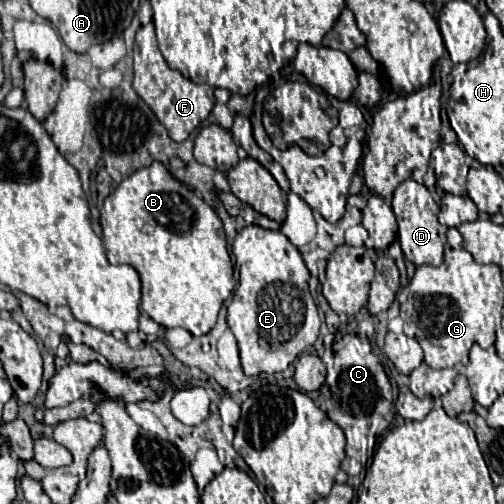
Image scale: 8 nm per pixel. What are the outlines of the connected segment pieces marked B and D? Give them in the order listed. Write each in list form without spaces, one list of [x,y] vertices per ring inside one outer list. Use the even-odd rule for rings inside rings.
[[[153,162],[147,168],[141,168],[127,176],[107,198],[101,208],[101,226],[103,226],[103,244],[111,264],[129,264],[133,266],[143,284],[141,308],[157,324],[169,328],[181,326],[193,336],[207,334],[215,322],[219,308],[225,298],[231,296],[235,288],[233,264],[227,252],[227,240],[223,232],[221,218],[217,212],[195,196],[185,184],[181,184],[161,162]]]
[[[405,180],[403,184],[397,186],[391,206],[397,216],[397,224],[399,224],[397,238],[403,248],[405,258],[417,266],[421,266],[421,264],[439,266],[443,262],[443,234],[447,232],[447,226],[441,226],[437,220],[439,206],[433,200],[431,192],[415,180]]]

